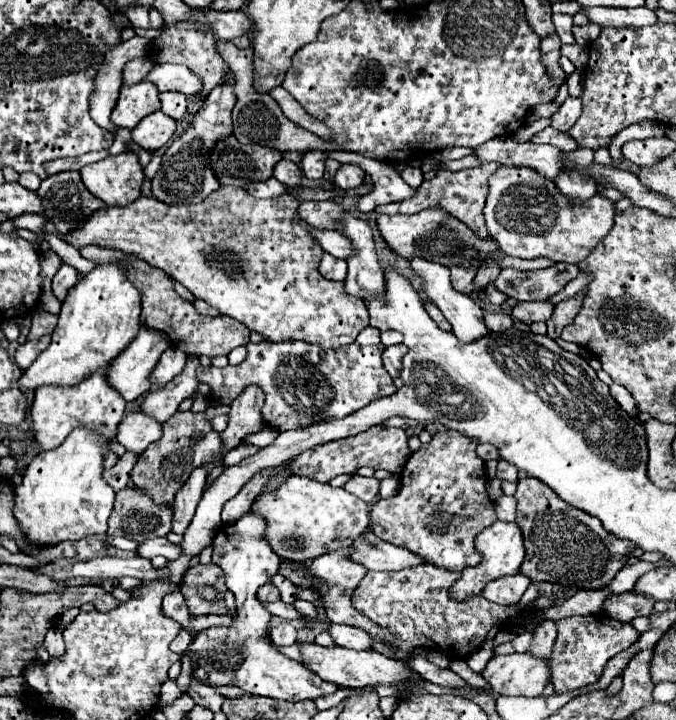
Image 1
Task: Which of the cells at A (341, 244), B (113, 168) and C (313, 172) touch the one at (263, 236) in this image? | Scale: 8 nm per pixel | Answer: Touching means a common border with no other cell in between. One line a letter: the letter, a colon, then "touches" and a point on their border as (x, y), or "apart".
A: touches (315, 240)
B: touches (123, 205)
C: apart

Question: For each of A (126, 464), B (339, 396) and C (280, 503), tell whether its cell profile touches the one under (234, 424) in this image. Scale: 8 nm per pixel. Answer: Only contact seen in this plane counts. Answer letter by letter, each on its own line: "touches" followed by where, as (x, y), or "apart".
A: apart
B: touches (263, 401)
C: apart

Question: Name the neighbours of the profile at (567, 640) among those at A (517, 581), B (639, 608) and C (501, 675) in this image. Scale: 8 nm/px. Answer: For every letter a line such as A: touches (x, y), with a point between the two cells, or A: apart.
A: apart
B: touches (614, 618)
C: touches (551, 668)

